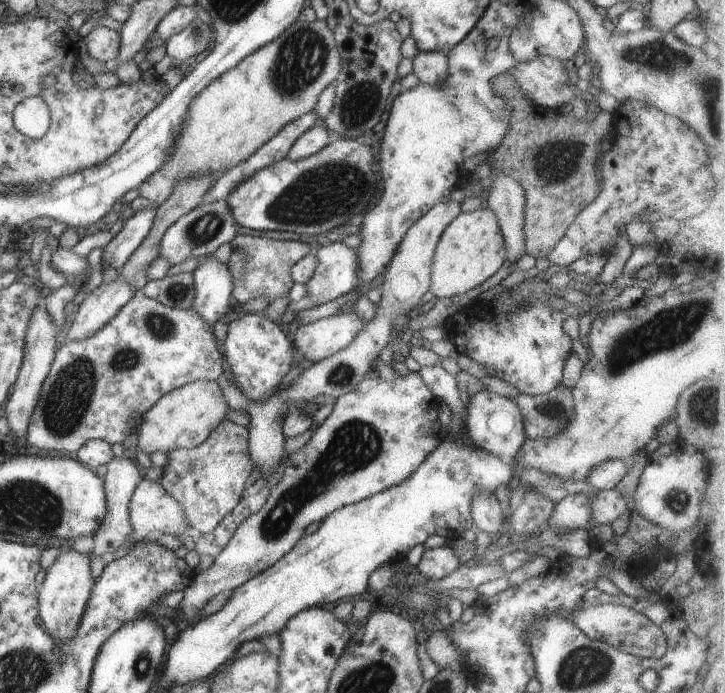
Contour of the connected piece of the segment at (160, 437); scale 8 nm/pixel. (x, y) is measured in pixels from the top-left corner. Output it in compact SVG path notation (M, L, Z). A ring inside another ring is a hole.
M195 381L162 396L144 414L137 429L137 449L148 454L170 453L177 449L192 449L207 440L208 436L226 419L229 407L218 381Z

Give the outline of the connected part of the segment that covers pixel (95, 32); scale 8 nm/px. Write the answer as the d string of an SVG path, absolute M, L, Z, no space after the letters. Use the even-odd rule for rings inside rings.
M96 26L88 36L84 37L90 56L109 65L118 56L120 34L110 28Z

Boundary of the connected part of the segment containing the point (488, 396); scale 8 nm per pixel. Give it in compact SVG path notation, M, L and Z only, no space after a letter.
M490 390L474 394L468 402L467 416L464 420L472 443L485 452L498 456L502 461L514 462L516 454L527 439L522 412L516 406L516 402L512 402L509 396L501 396Z

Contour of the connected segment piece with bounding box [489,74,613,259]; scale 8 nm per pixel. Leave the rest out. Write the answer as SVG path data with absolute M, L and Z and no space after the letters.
M500 74L490 80L494 92L505 98L510 106L510 124L508 132L496 149L493 151L492 164L489 164L492 172L508 174L514 178L525 193L525 220L524 220L524 243L526 244L526 255L535 259L547 257L548 252L560 241L568 232L570 224L588 208L596 196L600 194L602 184L601 174L596 171L596 161L601 149L601 142L605 139L611 140L612 118L611 114L602 111L592 122L586 119L578 120L569 108L556 109L544 108L534 104L524 96L520 90L518 82L514 76Z

